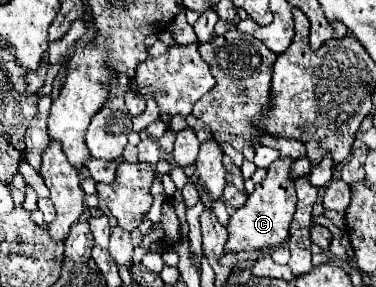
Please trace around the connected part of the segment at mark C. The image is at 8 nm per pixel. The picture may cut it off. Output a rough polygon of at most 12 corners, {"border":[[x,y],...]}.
{"border":[[292,159],[232,213],[226,253],[278,247],[296,211]]}

